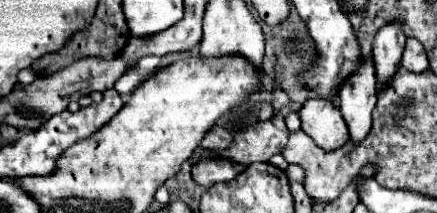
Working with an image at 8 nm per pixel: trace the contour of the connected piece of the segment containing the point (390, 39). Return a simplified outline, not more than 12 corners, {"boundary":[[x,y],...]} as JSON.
{"boundary":[[400,20],[376,32],[372,58],[380,86],[396,72],[406,34]]}

